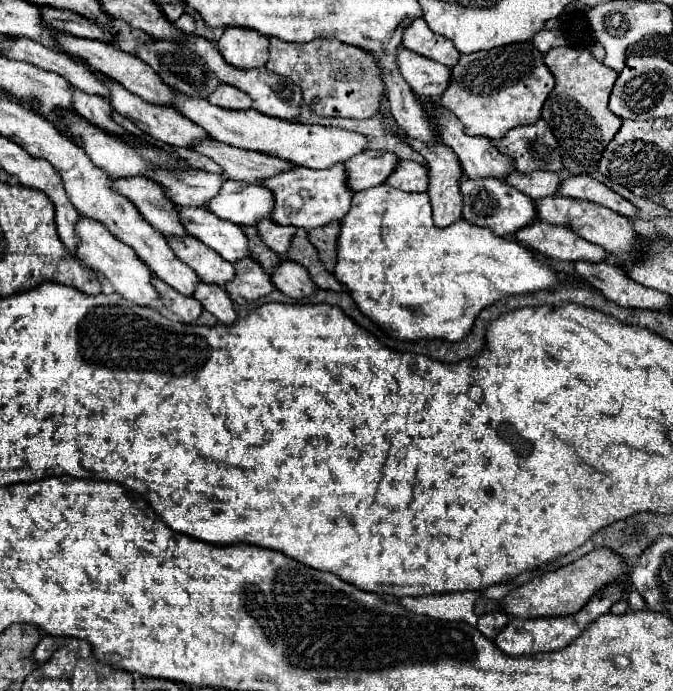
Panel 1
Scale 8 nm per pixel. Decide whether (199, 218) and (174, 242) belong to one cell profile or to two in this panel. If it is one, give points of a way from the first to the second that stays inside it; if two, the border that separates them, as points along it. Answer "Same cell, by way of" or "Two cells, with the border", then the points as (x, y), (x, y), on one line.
Two cells, with the border (187, 234), (196, 237), (207, 247), (219, 253), (225, 261), (234, 264)

